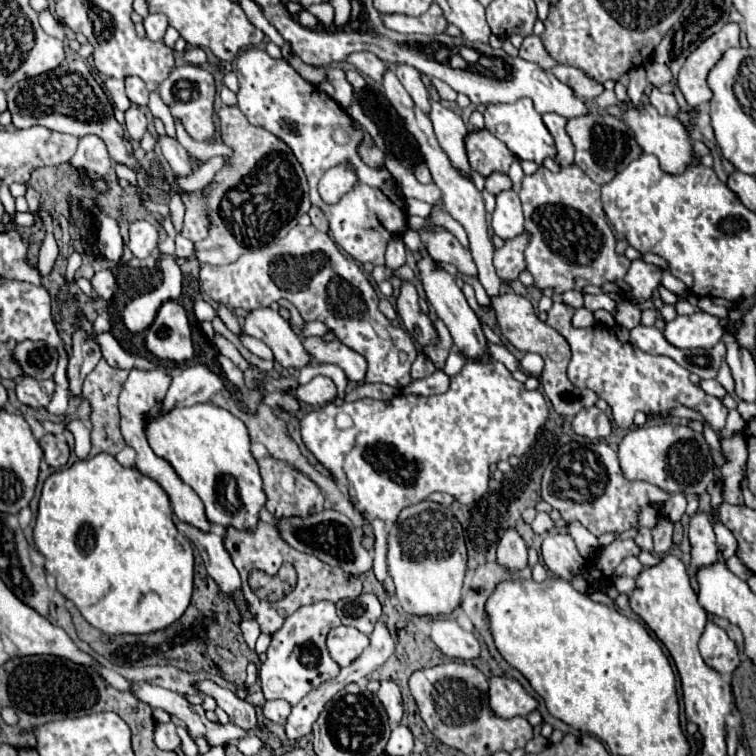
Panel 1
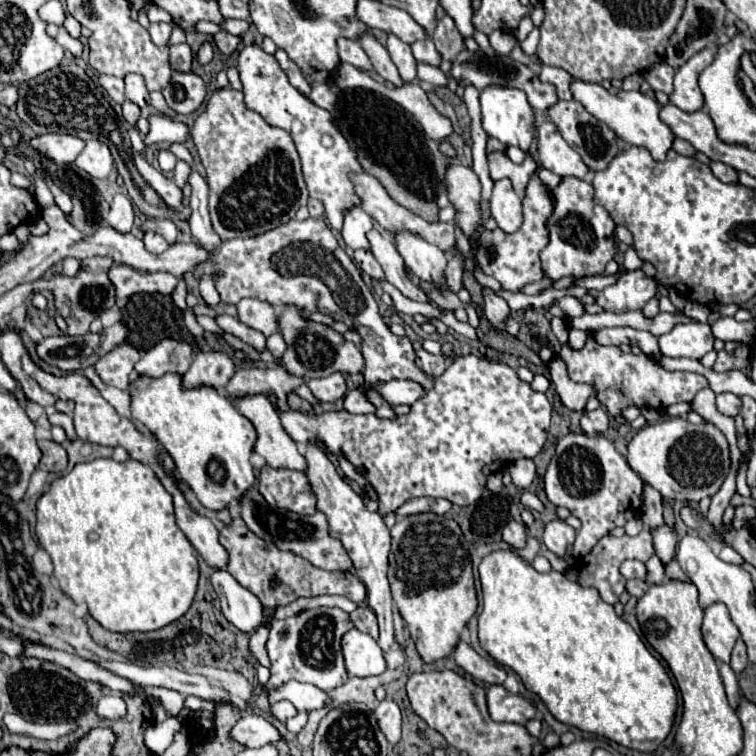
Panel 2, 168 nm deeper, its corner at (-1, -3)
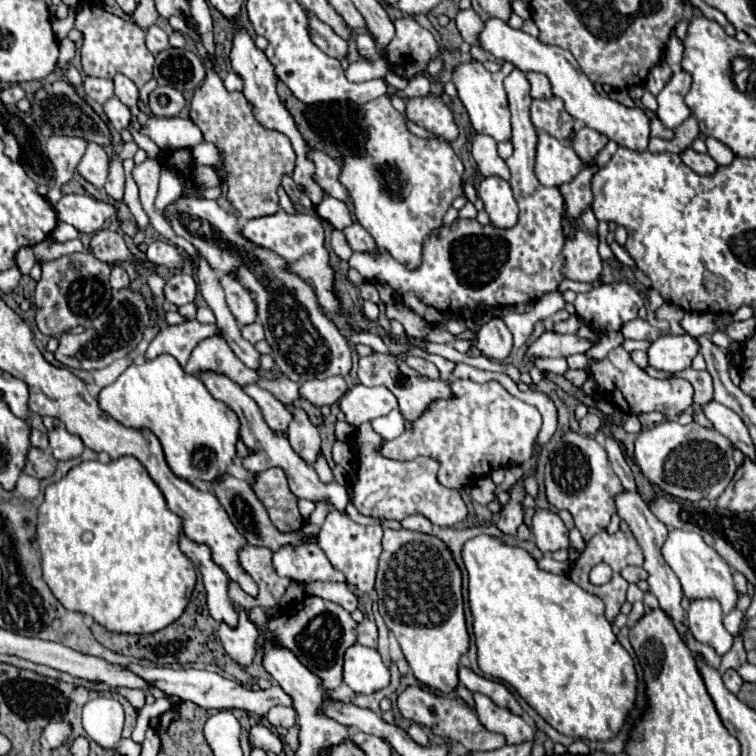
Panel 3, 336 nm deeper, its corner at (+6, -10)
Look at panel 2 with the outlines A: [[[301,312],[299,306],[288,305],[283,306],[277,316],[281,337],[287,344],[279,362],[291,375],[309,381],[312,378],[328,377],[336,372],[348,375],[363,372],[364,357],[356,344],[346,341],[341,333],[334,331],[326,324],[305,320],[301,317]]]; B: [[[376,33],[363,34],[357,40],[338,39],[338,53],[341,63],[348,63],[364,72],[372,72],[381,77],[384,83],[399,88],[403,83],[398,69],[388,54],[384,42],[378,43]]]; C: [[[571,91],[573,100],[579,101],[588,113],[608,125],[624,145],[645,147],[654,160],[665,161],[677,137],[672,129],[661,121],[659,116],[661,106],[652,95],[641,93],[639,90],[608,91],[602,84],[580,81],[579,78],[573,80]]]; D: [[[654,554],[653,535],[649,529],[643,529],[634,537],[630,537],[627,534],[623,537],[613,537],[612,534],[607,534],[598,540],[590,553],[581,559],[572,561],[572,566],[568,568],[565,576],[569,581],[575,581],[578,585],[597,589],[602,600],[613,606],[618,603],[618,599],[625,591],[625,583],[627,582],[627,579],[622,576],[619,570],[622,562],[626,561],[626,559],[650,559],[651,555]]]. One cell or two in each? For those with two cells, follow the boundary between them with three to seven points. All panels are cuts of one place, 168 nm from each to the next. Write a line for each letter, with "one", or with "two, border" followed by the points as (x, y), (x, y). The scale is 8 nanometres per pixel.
A: one
B: two, border (357, 40), (367, 54), (373, 69)
C: one
D: one

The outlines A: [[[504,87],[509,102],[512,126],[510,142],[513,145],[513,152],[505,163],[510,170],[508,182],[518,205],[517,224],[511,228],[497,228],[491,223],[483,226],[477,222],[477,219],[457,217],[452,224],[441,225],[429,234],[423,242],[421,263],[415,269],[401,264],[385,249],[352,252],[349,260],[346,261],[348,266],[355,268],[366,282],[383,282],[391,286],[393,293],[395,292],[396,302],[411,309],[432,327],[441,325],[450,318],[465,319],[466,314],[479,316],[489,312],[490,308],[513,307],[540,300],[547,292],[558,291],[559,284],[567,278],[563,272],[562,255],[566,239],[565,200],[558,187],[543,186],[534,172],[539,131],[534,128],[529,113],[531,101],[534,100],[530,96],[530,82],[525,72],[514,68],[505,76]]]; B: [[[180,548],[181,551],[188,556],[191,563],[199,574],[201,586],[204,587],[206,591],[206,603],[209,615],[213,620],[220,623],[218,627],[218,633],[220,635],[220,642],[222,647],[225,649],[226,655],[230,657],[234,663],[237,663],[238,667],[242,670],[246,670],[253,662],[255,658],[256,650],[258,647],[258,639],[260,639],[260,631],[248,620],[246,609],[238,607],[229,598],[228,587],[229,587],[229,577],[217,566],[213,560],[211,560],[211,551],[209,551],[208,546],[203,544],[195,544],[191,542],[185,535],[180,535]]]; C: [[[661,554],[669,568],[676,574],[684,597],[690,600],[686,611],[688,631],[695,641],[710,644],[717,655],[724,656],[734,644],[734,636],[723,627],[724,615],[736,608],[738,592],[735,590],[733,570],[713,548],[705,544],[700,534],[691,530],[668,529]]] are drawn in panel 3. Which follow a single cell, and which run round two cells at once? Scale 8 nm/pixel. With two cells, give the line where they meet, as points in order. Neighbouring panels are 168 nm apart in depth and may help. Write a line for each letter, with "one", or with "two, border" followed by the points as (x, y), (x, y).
A: one
B: two, border (241, 608), (238, 611), (238, 620), (234, 627), (230, 627), (224, 622), (220, 623)
C: two, border (690, 601), (697, 598), (716, 599), (724, 614)

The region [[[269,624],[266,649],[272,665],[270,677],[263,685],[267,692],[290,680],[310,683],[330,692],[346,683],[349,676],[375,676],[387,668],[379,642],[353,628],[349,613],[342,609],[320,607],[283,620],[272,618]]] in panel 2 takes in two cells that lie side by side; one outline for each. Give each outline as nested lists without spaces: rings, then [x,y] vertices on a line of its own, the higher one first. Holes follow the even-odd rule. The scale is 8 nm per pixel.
[[[320,607],[283,620],[272,618],[269,624],[266,649],[272,665],[269,667],[270,677],[263,685],[267,692],[290,680],[310,683],[325,692],[346,683],[349,675],[342,656],[341,640],[344,634],[353,629],[349,613],[339,608]]]
[[[356,628],[342,636],[341,651],[349,676],[375,676],[387,668],[379,642]]]

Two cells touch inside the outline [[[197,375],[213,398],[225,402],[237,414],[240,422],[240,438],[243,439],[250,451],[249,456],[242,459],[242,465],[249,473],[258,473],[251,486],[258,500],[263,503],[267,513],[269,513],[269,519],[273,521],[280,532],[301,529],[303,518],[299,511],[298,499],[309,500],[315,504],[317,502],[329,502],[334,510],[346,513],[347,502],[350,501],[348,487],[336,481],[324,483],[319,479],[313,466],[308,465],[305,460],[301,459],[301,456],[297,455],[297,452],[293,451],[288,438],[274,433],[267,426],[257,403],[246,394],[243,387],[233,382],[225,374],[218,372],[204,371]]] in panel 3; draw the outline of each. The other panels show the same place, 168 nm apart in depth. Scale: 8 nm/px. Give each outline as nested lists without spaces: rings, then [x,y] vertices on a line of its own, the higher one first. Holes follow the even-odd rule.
[[[204,371],[197,374],[199,379],[205,384],[205,388],[209,390],[211,396],[221,402],[225,402],[235,414],[240,422],[240,438],[247,445],[250,451],[249,456],[242,459],[242,465],[249,473],[265,472],[269,468],[280,467],[286,472],[288,486],[297,499],[309,500],[317,504],[317,502],[329,502],[334,510],[346,513],[346,508],[350,500],[348,498],[348,487],[339,482],[331,481],[324,483],[319,479],[319,475],[315,472],[312,465],[308,465],[297,452],[291,448],[288,438],[278,435],[267,426],[263,419],[260,408],[258,408],[255,400],[251,398],[236,382],[229,379],[225,374],[213,371]]]
[[[273,467],[258,473],[251,486],[269,513],[269,519],[280,532],[301,529],[303,518],[299,511],[298,499],[289,489],[283,468]]]

